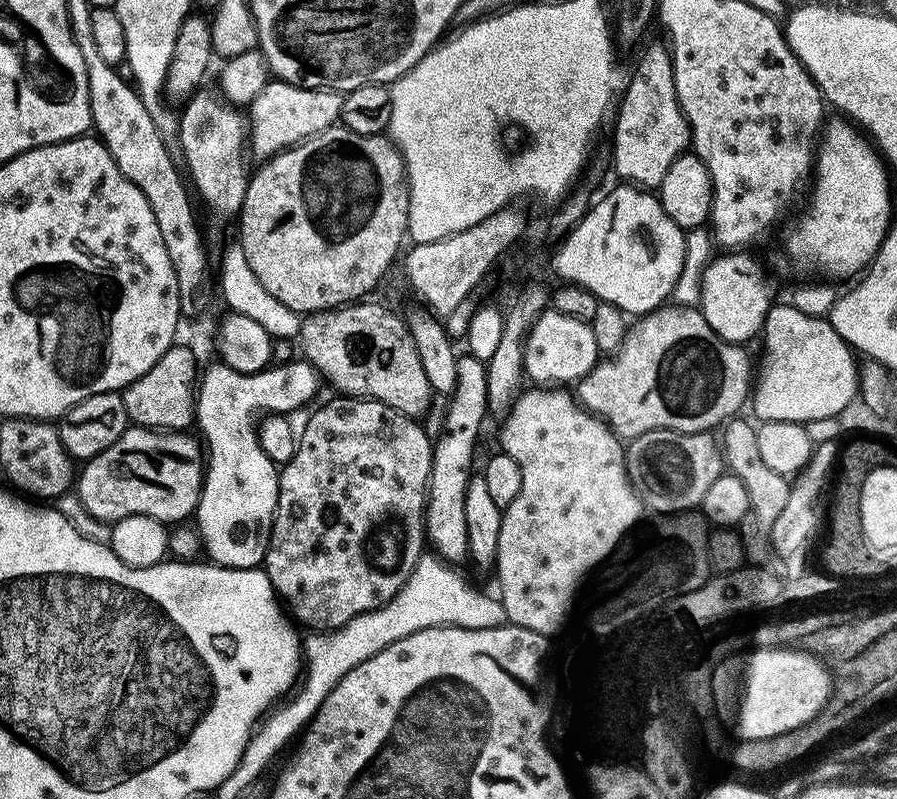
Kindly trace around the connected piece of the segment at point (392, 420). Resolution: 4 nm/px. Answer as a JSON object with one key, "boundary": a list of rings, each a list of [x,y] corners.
{"boundary":[[[335,398],[325,408],[320,408],[308,420],[304,432],[299,433],[296,453],[289,464],[283,465],[280,472],[280,497],[276,507],[276,517],[272,523],[272,537],[268,547],[268,557],[263,562],[270,582],[276,588],[277,597],[290,609],[297,621],[301,620],[308,630],[335,630],[345,628],[351,620],[367,612],[373,612],[389,604],[404,588],[414,566],[426,552],[426,533],[424,531],[424,509],[428,507],[428,483],[432,473],[433,437],[420,429],[417,421],[404,416],[398,410],[377,400],[354,400]]]}

